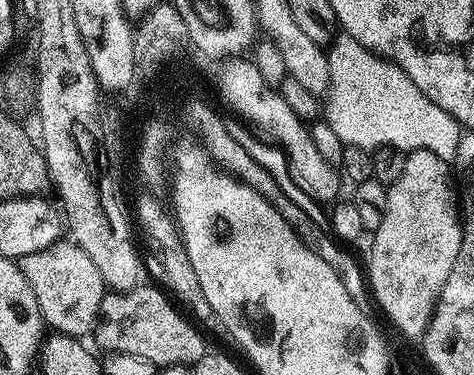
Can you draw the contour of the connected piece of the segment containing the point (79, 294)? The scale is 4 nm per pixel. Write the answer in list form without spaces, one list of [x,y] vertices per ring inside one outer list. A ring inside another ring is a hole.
[[[57,240],[42,252],[30,252],[22,256],[18,259],[18,265],[22,276],[26,276],[30,288],[36,293],[45,327],[58,334],[70,334],[83,339],[84,334],[93,333],[99,319],[106,283],[84,247],[72,240],[64,241]]]

